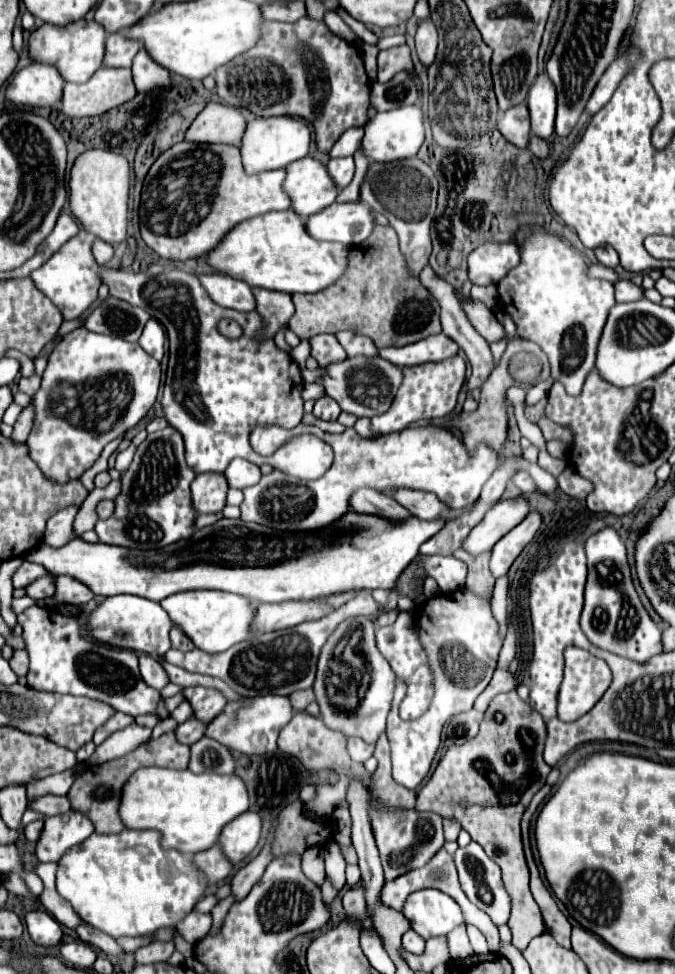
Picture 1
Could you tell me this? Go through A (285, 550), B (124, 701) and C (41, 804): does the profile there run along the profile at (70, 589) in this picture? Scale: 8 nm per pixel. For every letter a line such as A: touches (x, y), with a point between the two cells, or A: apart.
A: touches (79, 581)
B: touches (45, 607)
C: apart

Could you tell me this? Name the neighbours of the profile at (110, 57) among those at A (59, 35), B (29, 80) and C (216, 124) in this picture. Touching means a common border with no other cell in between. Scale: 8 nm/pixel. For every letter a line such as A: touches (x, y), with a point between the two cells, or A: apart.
A: touches (104, 50)
B: apart
C: apart

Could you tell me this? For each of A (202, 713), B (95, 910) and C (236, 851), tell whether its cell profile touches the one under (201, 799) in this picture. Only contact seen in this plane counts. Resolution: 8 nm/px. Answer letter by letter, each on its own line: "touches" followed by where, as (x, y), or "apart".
A: apart
B: touches (160, 840)
C: touches (227, 823)

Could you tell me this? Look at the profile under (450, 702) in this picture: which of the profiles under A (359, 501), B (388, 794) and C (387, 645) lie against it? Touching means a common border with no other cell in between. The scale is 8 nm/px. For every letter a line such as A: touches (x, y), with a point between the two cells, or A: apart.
A: apart
B: touches (390, 766)
C: touches (404, 683)

